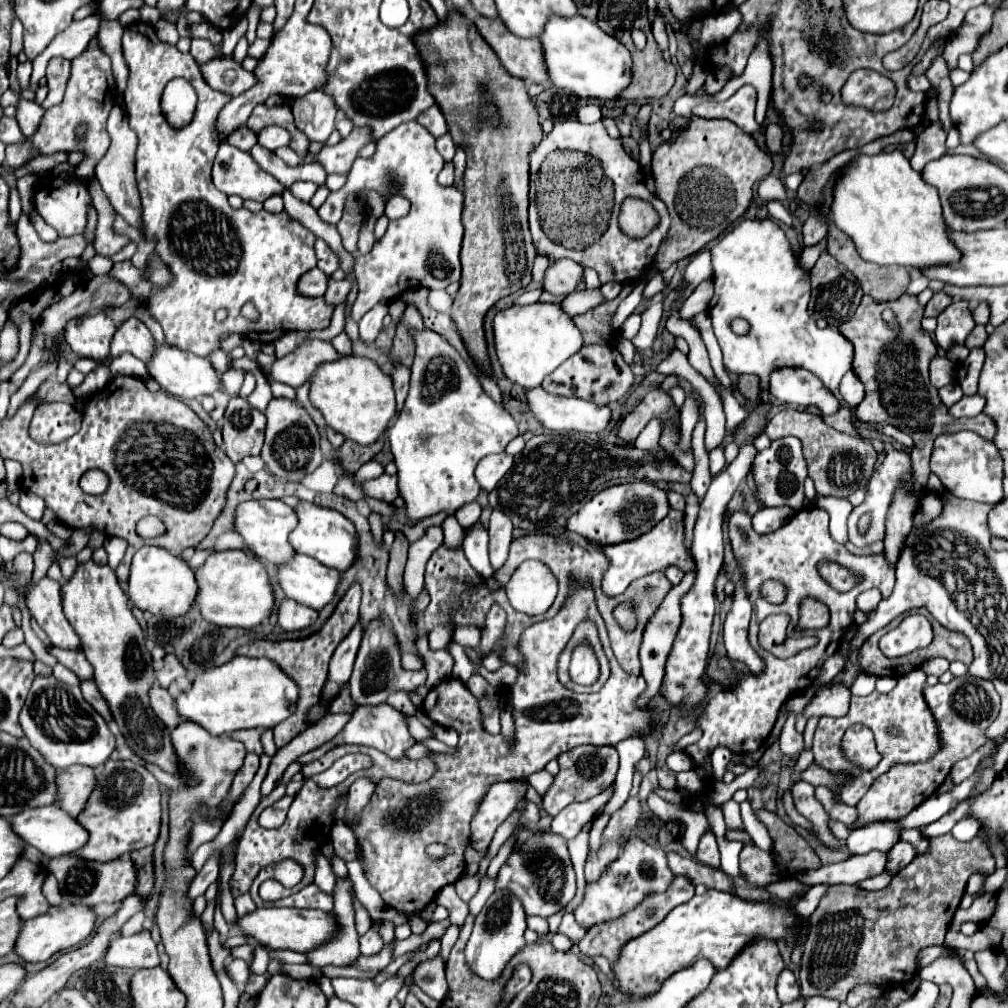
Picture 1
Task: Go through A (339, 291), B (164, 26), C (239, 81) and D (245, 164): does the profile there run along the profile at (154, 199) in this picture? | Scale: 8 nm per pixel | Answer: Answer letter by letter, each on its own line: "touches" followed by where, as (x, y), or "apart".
A: touches (328, 302)
B: touches (159, 37)
C: touches (210, 85)
D: touches (210, 174)

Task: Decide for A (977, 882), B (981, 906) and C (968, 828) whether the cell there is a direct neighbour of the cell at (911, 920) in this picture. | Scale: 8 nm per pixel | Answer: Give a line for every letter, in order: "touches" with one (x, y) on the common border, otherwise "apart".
A: touches (971, 875)
B: touches (953, 917)
C: touches (965, 840)

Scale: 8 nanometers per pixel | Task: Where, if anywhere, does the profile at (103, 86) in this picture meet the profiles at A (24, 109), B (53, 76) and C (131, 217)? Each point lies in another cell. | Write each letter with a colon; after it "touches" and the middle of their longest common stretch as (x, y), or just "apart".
A: touches (40, 124)
B: touches (65, 88)
C: touches (109, 142)

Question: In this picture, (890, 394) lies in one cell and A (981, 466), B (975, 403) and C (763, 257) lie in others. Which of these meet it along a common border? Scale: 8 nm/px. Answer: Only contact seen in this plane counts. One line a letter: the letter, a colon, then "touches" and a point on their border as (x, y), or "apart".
A: touches (953, 432)
B: touches (964, 417)
C: touches (851, 345)

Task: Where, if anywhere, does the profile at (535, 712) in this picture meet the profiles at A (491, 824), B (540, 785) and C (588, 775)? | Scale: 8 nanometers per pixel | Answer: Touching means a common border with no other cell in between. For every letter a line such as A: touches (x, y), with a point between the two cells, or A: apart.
A: touches (479, 802)
B: touches (535, 771)
C: touches (607, 745)

